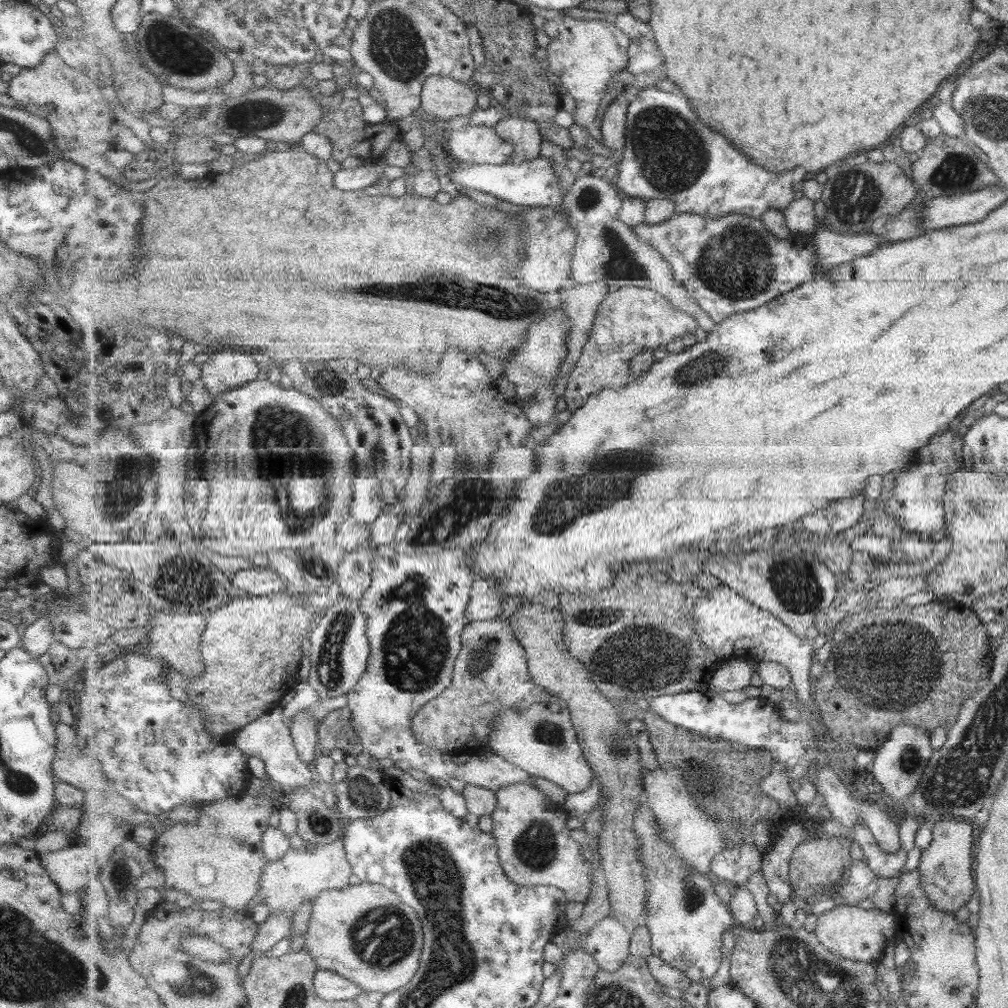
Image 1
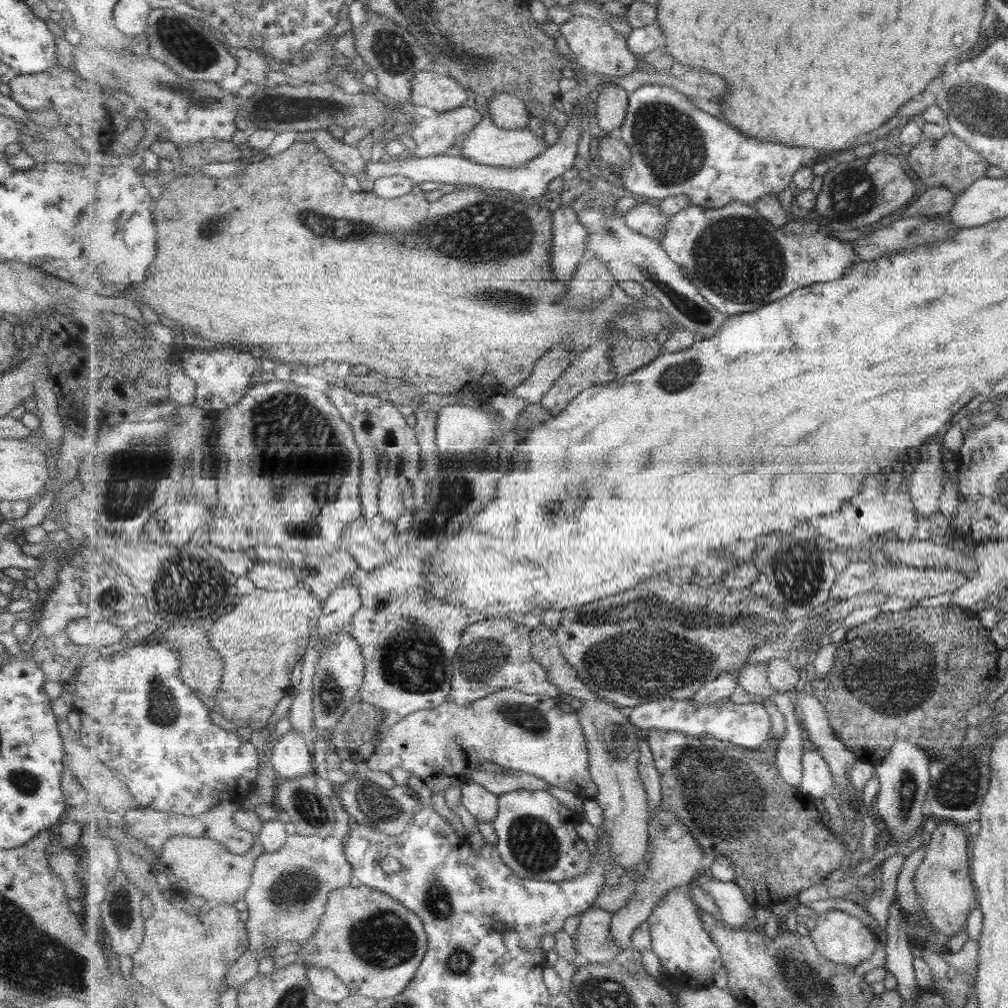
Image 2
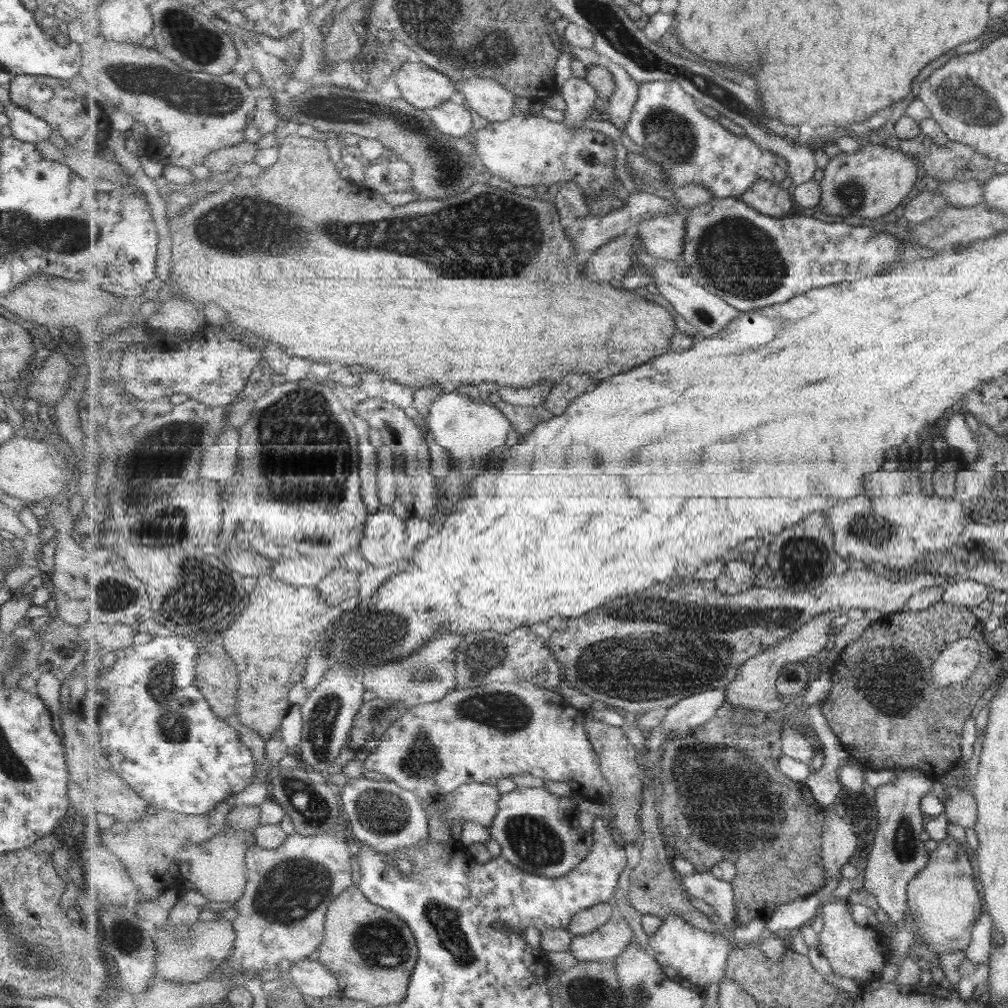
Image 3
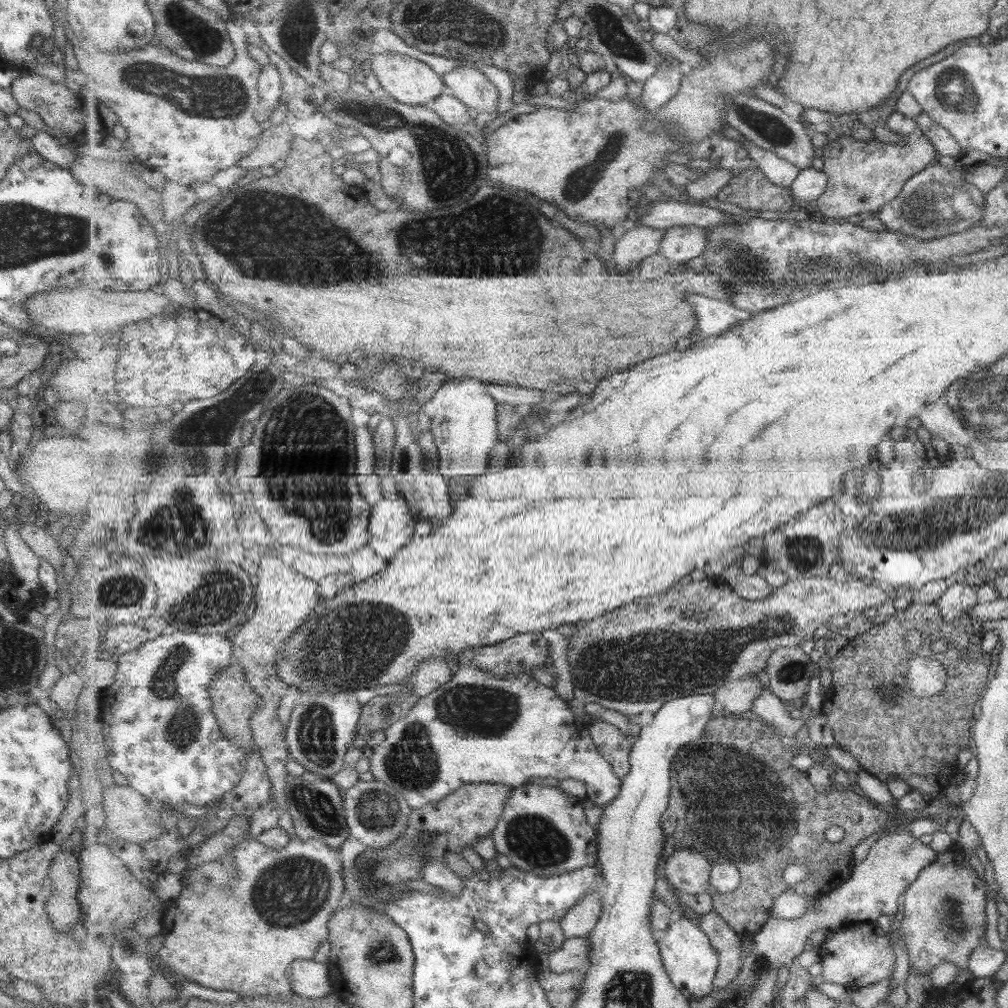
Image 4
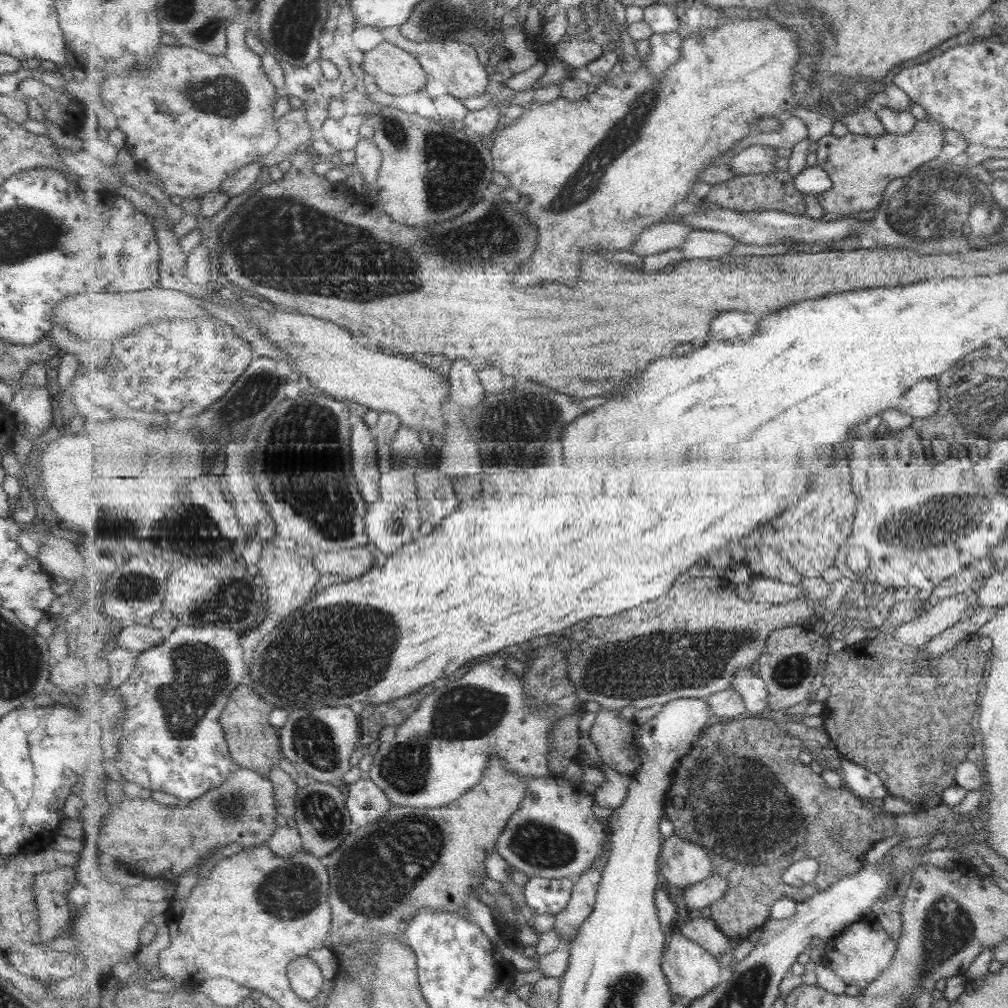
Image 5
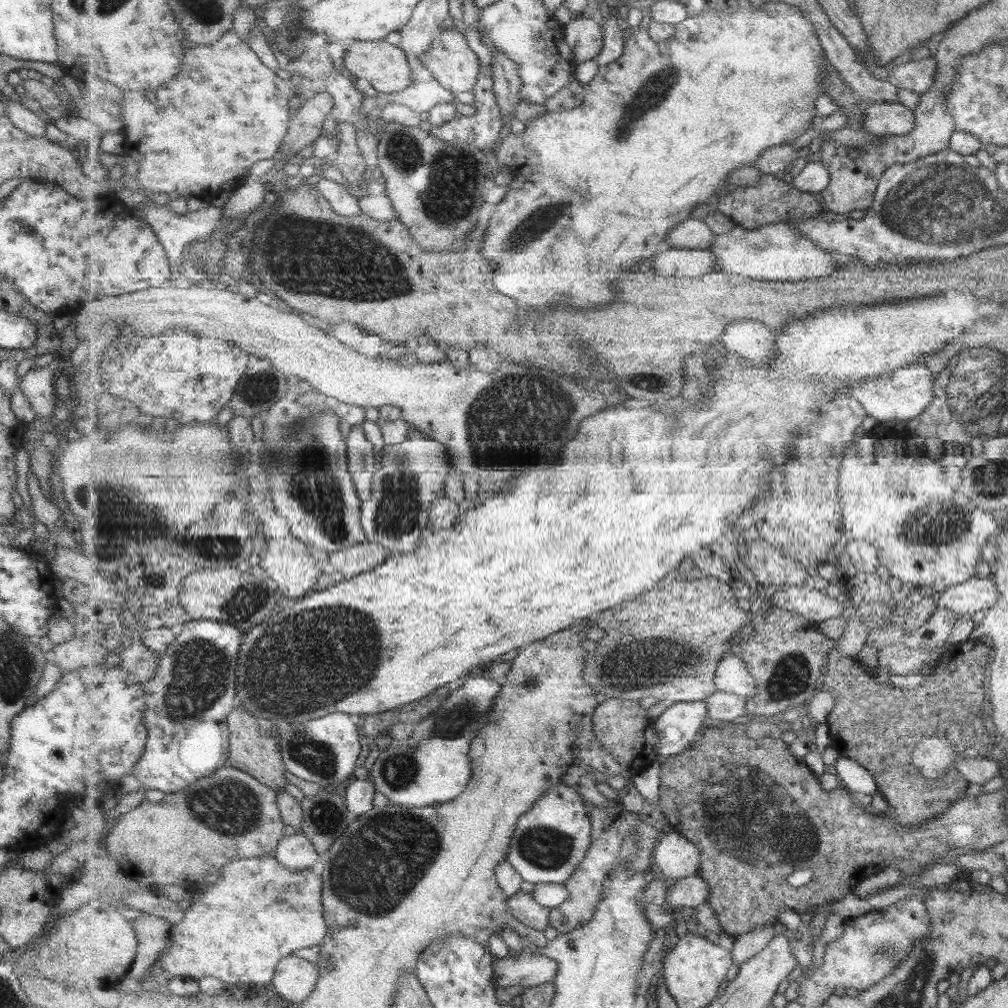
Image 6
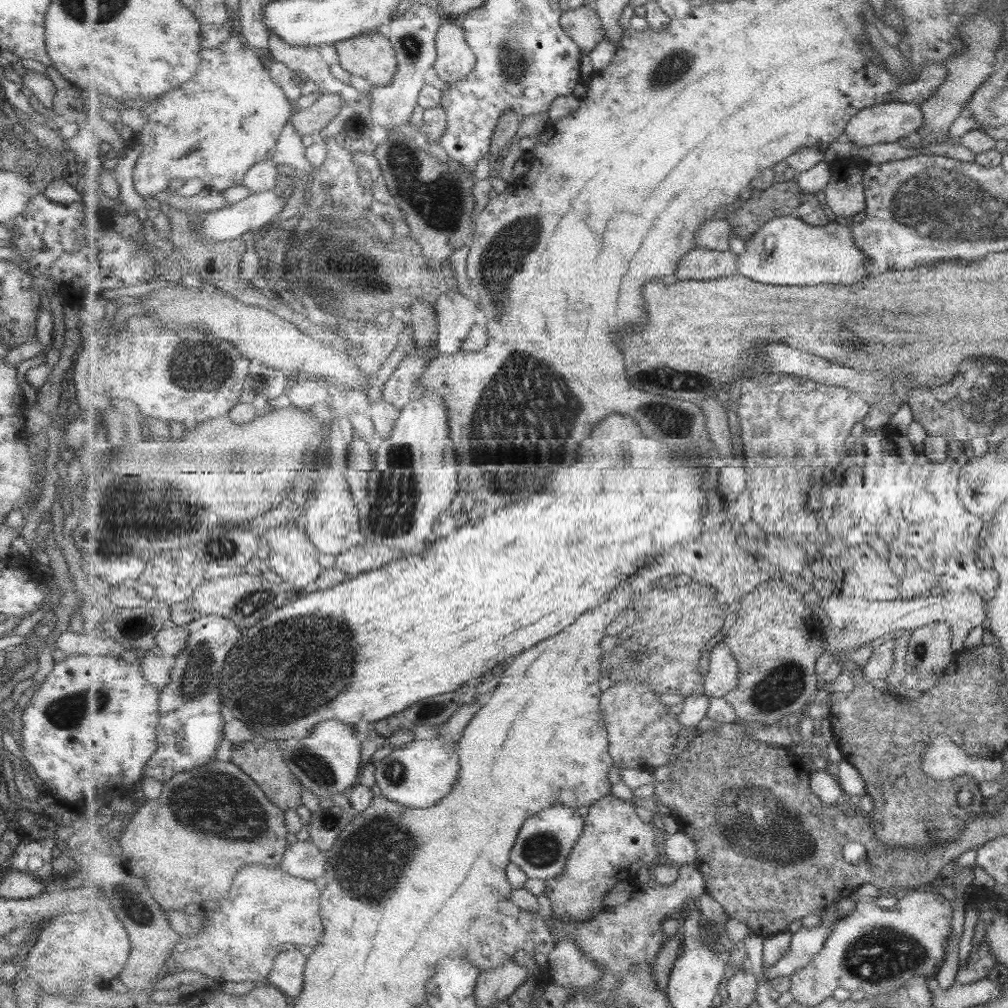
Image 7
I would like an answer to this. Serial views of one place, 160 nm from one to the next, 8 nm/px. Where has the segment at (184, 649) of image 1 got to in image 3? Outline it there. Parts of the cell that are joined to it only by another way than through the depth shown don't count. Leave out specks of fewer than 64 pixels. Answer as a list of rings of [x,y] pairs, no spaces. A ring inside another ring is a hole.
[[[217,636],[203,646],[205,652],[197,657],[197,686],[221,719],[238,714],[238,668],[236,662],[215,642]]]

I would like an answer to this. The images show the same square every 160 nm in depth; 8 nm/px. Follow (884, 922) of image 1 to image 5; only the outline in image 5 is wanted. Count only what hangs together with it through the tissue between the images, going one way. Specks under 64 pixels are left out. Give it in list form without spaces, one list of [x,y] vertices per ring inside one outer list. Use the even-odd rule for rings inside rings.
[[[857,921],[842,936],[826,942],[823,951],[829,962],[831,974],[843,980],[848,988],[858,987],[863,990],[869,984],[875,983],[881,972],[888,969],[895,958],[896,944],[877,921]]]

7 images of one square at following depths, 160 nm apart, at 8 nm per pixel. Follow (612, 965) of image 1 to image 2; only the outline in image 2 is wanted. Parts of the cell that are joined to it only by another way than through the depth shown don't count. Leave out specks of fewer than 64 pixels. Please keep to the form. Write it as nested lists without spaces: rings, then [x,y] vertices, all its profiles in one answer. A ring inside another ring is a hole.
[[[591,907],[580,915],[574,944],[584,961],[611,964],[624,951],[613,941],[613,915],[601,907]]]

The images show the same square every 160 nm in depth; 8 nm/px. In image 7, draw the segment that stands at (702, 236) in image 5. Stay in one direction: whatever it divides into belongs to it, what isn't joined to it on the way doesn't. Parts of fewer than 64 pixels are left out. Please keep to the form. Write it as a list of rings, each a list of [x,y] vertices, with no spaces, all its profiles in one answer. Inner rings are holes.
[[[785,215],[772,218],[770,221],[766,221],[765,226],[761,228],[759,232],[756,232],[751,238],[745,240],[745,250],[737,256],[738,260],[738,272],[743,276],[748,276],[757,282],[770,285],[779,285],[782,287],[789,286],[807,286],[810,284],[847,284],[853,286],[853,284],[859,284],[868,276],[867,270],[865,270],[865,261],[872,264],[870,259],[865,256],[865,252],[861,252],[861,247],[856,243],[853,238],[852,228],[850,224],[844,225],[842,220],[834,220],[825,226],[817,226],[806,223],[799,217],[793,215]]]

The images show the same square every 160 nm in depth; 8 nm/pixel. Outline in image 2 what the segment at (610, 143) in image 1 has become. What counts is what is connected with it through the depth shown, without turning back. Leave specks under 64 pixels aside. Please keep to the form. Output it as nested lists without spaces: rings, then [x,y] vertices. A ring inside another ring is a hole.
[[[608,84],[597,94],[596,118],[598,126],[603,130],[617,135],[620,126],[628,114],[630,92],[619,85]]]

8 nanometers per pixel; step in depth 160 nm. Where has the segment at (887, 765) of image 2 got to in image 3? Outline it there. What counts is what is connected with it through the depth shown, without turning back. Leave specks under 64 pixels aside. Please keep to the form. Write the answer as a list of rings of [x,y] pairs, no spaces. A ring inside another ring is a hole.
[[[914,768],[892,769],[895,781],[875,789],[876,833],[872,851],[865,857],[863,889],[872,894],[877,906],[887,914],[892,924],[900,926],[907,914],[907,886],[928,862],[928,852],[919,834],[925,817],[919,808],[921,796],[931,792],[933,781]]]

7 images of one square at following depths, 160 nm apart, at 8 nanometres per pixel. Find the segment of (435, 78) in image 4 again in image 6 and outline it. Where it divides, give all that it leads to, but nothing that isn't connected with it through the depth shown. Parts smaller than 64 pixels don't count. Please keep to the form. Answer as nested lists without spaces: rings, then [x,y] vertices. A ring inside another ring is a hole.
[[[385,40],[355,41],[348,46],[346,54],[343,56],[343,64],[352,75],[356,78],[365,78],[377,90],[377,93],[387,97],[391,97],[393,92],[405,90],[411,84],[411,68],[409,68],[405,52],[398,46],[385,42]]]

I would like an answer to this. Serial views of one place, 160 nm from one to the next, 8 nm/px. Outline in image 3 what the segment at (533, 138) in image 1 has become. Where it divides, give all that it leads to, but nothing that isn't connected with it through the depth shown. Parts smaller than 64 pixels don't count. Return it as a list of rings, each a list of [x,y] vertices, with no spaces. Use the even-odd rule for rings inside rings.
[[[483,77],[463,79],[461,92],[474,114],[489,122],[506,122],[517,114],[514,94],[496,80]]]

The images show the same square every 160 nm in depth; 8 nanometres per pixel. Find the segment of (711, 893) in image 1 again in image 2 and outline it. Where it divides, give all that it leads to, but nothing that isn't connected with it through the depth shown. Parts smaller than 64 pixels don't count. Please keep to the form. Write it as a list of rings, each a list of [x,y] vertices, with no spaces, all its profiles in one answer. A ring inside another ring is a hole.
[[[691,885],[672,888],[654,908],[648,923],[652,935],[652,951],[659,956],[661,964],[667,968],[673,980],[681,988],[701,988],[712,985],[713,975],[717,975],[717,970],[724,966],[724,958],[704,927],[703,910],[687,895],[690,887]]]

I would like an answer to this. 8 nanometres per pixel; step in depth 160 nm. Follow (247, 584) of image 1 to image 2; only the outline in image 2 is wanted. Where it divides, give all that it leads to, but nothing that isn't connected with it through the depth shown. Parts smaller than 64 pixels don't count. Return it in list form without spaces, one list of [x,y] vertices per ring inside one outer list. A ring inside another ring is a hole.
[[[257,564],[249,573],[249,578],[257,584],[257,588],[265,590],[289,590],[299,584],[299,576],[293,568],[277,564]]]

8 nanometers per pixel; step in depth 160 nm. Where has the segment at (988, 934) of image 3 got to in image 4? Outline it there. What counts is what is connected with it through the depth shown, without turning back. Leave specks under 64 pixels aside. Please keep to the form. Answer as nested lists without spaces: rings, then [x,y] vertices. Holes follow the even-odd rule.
[[[985,936],[979,938],[977,948],[967,956],[966,969],[971,973],[973,978],[989,978],[992,977],[999,966],[1005,961],[1006,954],[999,950],[988,948],[985,942]]]

